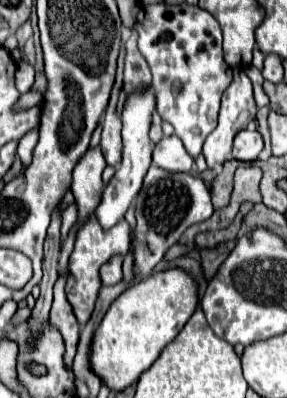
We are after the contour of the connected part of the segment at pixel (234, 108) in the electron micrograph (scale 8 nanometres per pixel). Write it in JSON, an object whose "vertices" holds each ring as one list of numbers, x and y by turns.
{"vertices":[[234,69,234,79,224,91,218,127,206,137,204,157,208,169,224,165,230,159,234,137,246,129,256,115,256,103,252,97,252,83,242,69]]}

